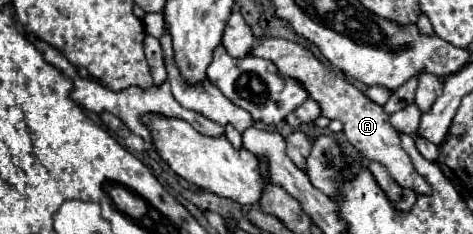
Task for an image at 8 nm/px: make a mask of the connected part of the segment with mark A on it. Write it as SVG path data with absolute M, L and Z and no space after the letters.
M266 37L260 45L256 45L252 49L252 55L262 57L262 59L270 59L278 71L282 75L294 77L300 83L304 83L308 95L312 99L316 99L322 105L322 115L328 119L338 119L344 123L344 133L346 139L370 161L378 161L382 163L390 175L396 179L398 185L402 187L410 187L414 189L418 195L430 193L428 183L414 171L412 161L408 157L406 151L402 151L400 145L400 133L390 125L388 115L384 113L384 109L380 105L376 105L374 101L370 101L358 87L354 87L352 83L344 81L344 77L336 71L332 71L330 67L326 67L324 63L320 63L308 47L288 41L288 39L274 39L274 37Z

